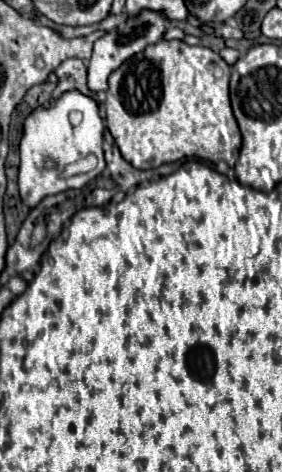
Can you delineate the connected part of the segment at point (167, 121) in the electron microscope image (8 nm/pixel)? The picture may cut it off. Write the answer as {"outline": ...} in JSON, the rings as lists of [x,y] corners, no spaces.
{"outline":[[[158,41],[130,57],[108,77],[106,127],[112,133],[122,157],[136,169],[154,169],[172,161],[200,159],[211,164],[225,161],[234,167],[242,136],[230,102],[230,67],[208,47],[186,45],[184,41]]]}

